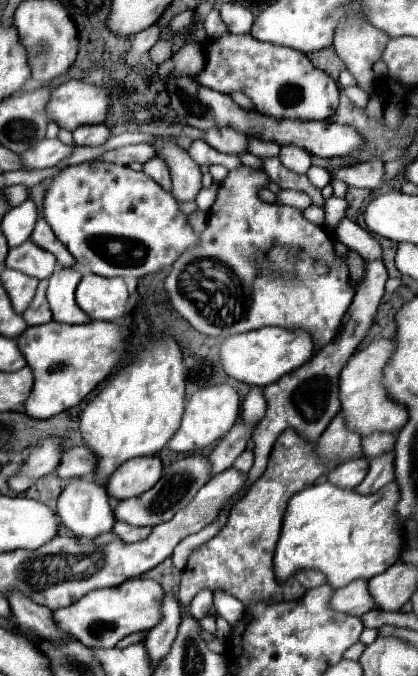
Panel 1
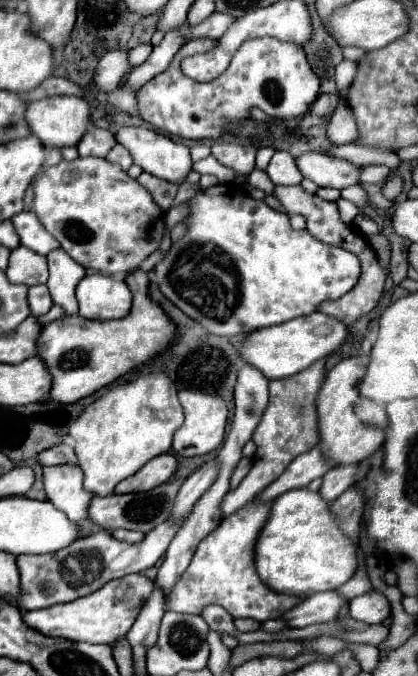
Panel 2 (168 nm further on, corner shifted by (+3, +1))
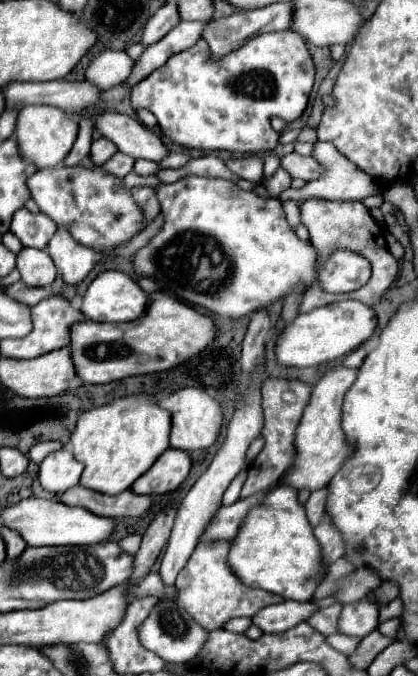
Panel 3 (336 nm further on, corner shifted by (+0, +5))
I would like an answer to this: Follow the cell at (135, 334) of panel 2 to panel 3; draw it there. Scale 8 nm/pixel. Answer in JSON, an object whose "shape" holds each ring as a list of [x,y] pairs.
{"shape":[[[161,291],[149,295],[149,305],[139,321],[131,323],[95,323],[83,321],[71,327],[73,363],[83,383],[111,383],[133,375],[147,375],[173,369],[197,353],[205,351],[217,335],[211,317],[195,311],[187,303]]]}

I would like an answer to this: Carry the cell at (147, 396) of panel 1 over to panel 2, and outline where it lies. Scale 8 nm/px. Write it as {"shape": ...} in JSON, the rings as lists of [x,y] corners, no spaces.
{"shape":[[[150,373],[112,385],[110,391],[90,403],[70,427],[78,465],[84,471],[84,487],[96,495],[110,495],[122,479],[134,475],[134,471],[152,457],[170,449],[172,437],[182,421],[184,411],[168,373]]]}

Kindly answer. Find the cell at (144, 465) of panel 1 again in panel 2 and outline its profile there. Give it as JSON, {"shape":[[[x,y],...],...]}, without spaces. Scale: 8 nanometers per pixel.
{"shape":[[[170,453],[158,455],[154,459],[150,459],[142,469],[138,469],[132,477],[120,481],[116,485],[116,493],[136,493],[136,491],[150,491],[152,487],[168,481],[172,477],[172,473],[176,471],[178,463],[176,457]]]}

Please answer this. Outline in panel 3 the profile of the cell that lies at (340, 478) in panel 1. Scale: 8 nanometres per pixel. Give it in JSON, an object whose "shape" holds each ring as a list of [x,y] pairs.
{"shape":[[[319,489],[319,491],[313,491],[307,505],[305,505],[305,511],[307,511],[307,519],[313,527],[319,525],[319,521],[323,519],[325,515],[325,497],[327,497],[327,489]]]}

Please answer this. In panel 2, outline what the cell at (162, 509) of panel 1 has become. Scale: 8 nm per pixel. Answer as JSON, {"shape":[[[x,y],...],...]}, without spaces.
{"shape":[[[170,479],[158,487],[154,487],[152,491],[144,491],[144,493],[128,493],[128,495],[108,495],[108,497],[94,497],[90,503],[90,519],[98,525],[102,525],[104,529],[136,529],[142,533],[148,533],[152,527],[160,525],[162,521],[168,519],[168,515],[172,513],[176,495],[182,487],[184,479]]]}

